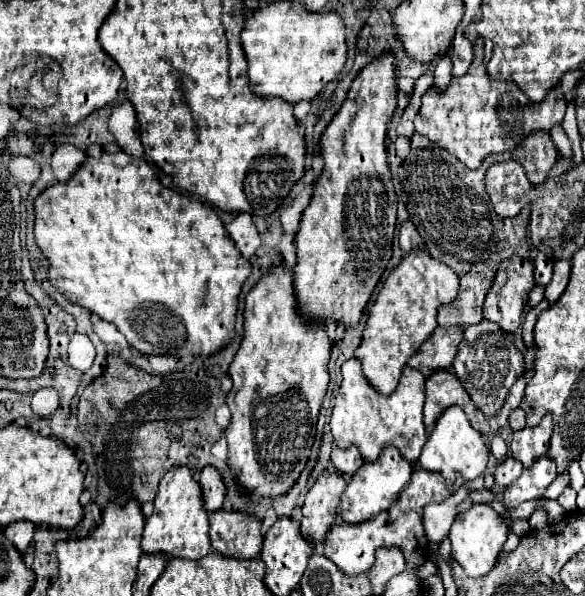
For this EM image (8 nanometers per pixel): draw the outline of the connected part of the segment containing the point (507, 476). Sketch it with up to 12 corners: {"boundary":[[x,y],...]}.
{"boundary":[[507,456],[495,470],[495,482],[507,488],[521,476],[523,464]]}

